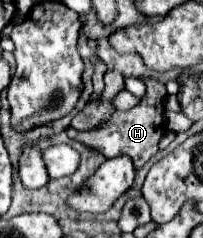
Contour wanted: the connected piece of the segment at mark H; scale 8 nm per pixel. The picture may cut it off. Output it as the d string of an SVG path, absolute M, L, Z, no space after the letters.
M145 80L147 94L141 98L141 104L131 108L129 112L115 112L109 124L95 128L91 132L79 132L73 128L67 128L67 134L71 140L77 140L93 150L99 150L105 158L117 158L117 156L129 156L133 160L135 170L139 170L153 154L159 150L159 140L167 132L165 126L165 98L167 90L157 80Z

